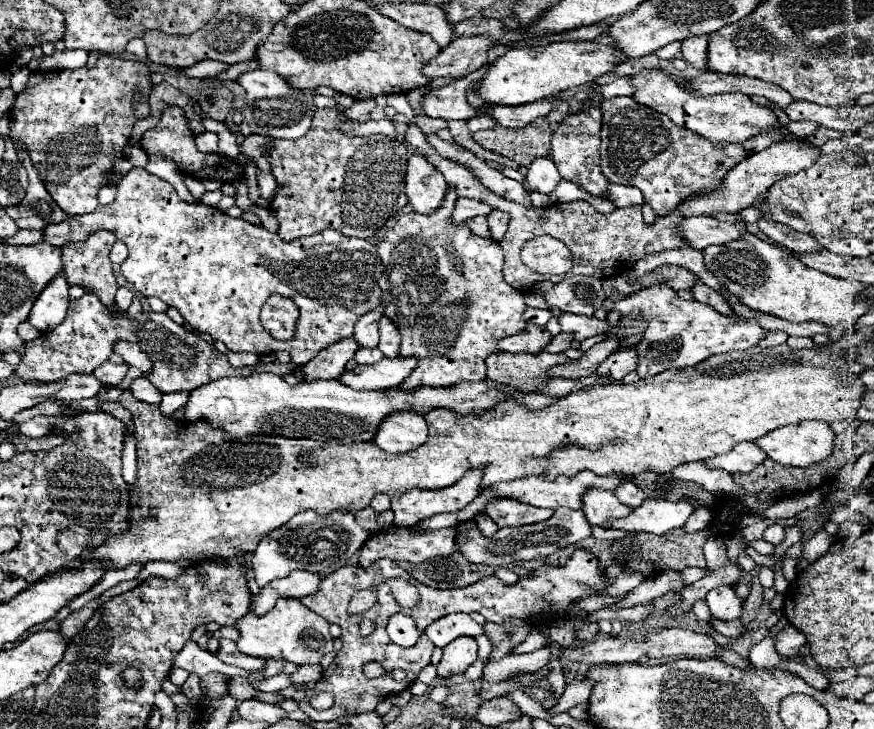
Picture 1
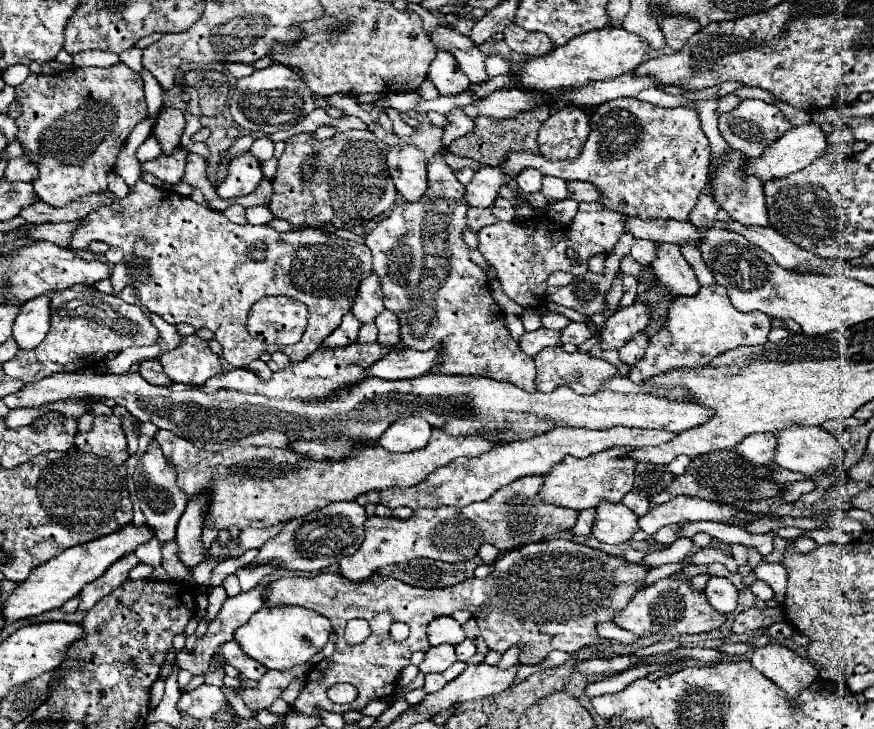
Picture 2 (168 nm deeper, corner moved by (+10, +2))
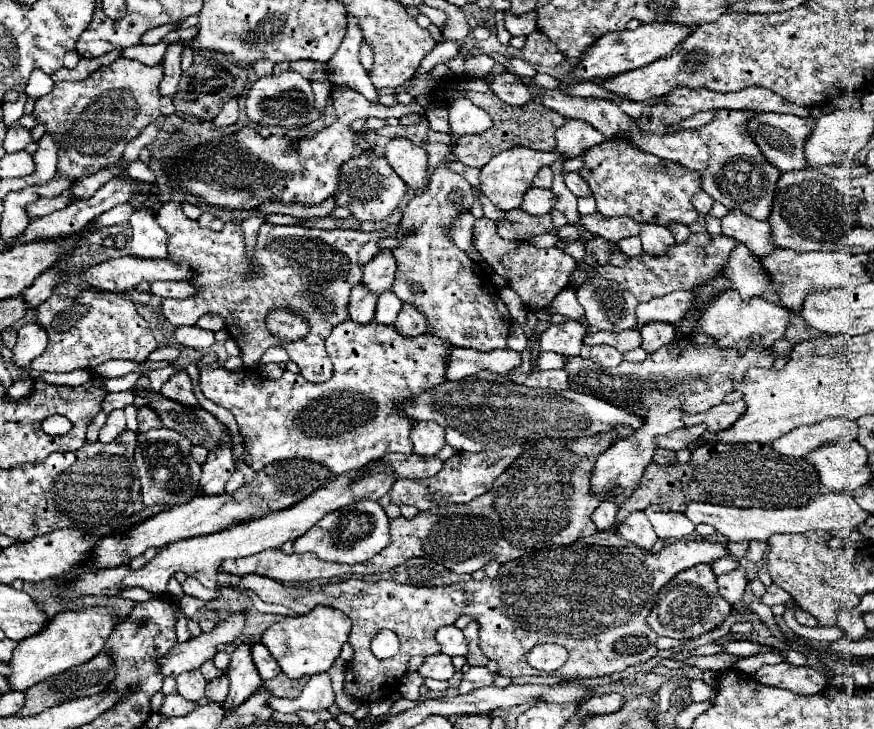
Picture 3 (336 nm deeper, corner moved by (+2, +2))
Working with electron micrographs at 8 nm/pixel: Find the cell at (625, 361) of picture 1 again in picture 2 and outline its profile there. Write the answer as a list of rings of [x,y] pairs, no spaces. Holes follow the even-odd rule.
[[[638,333],[636,337],[632,337],[626,345],[622,345],[622,347],[618,349],[620,361],[626,363],[626,365],[636,365],[636,363],[642,359],[642,355],[644,355],[646,345],[648,345],[648,337],[642,335],[642,333]]]

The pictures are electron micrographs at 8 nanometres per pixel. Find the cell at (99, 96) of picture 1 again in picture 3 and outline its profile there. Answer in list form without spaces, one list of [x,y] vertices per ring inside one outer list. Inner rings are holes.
[[[120,57],[112,65],[102,67],[96,73],[92,73],[88,79],[76,81],[76,83],[68,83],[68,81],[56,83],[48,95],[40,97],[36,101],[34,115],[36,115],[38,123],[46,125],[46,129],[54,135],[54,139],[60,147],[58,175],[70,177],[70,179],[82,179],[82,177],[88,177],[88,175],[120,161],[124,155],[124,147],[132,141],[132,137],[138,137],[140,129],[144,129],[144,125],[150,125],[152,121],[156,121],[160,117],[158,85],[162,81],[162,75],[164,75],[162,65],[148,67],[140,61]]]

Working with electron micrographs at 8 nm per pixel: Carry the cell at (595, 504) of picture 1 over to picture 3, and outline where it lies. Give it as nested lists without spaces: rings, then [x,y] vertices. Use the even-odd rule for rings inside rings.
[[[642,511],[628,515],[626,521],[616,529],[616,533],[622,539],[626,539],[626,541],[630,541],[630,543],[634,543],[646,551],[650,551],[658,539],[654,529],[652,529],[652,523],[648,521],[648,517]]]

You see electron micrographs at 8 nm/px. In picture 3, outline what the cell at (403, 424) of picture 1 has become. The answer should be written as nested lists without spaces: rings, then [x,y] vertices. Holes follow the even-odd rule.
[[[420,421],[412,429],[412,443],[414,443],[414,453],[418,455],[436,455],[444,445],[444,429],[434,423],[434,421]]]

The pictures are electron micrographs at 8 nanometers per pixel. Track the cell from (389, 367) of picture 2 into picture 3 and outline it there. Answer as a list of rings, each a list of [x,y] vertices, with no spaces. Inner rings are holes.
[[[508,347],[494,349],[494,351],[476,351],[476,349],[452,349],[450,363],[448,363],[448,379],[460,381],[480,371],[490,373],[508,373],[522,363],[522,355]]]

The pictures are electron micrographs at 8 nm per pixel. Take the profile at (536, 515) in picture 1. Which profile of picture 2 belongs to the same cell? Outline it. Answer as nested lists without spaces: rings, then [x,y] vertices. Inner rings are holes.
[[[522,477],[512,485],[500,487],[488,499],[466,507],[436,507],[418,509],[408,521],[394,517],[368,517],[364,529],[364,545],[352,555],[340,561],[340,575],[350,581],[368,579],[384,565],[412,561],[418,557],[442,559],[450,563],[468,561],[476,555],[480,543],[492,543],[498,549],[514,549],[526,543],[536,543],[550,533],[564,531],[576,523],[578,513],[558,505],[548,505],[536,497],[542,477]]]

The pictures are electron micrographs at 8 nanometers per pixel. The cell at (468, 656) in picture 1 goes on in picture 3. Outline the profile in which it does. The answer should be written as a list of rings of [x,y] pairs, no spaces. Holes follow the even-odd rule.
[[[438,653],[438,655],[430,655],[424,659],[424,663],[420,665],[418,673],[422,677],[432,677],[432,679],[452,679],[454,675],[454,665],[452,665],[452,659],[444,653]]]

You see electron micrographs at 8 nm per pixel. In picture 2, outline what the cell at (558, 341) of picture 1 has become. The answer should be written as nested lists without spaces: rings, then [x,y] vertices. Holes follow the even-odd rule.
[[[570,323],[560,331],[560,345],[564,345],[564,343],[582,345],[586,339],[590,339],[590,331],[588,331],[586,323]]]

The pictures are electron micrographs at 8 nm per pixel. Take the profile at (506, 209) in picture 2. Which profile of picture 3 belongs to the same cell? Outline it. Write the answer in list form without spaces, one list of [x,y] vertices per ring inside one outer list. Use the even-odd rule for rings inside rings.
[[[532,187],[522,201],[522,207],[526,213],[530,215],[544,215],[544,213],[552,213],[554,209],[554,193],[550,189],[538,189]]]

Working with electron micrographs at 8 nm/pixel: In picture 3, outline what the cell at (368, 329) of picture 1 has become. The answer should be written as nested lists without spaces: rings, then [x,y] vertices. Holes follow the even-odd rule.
[[[380,249],[378,255],[364,267],[364,285],[374,291],[382,293],[392,287],[394,283],[394,273],[396,273],[396,259],[392,257],[390,249]]]

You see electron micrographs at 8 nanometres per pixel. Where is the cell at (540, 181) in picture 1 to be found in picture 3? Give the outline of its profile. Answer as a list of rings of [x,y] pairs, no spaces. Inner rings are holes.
[[[542,167],[536,177],[534,177],[534,185],[542,187],[542,189],[550,189],[552,187],[552,171],[550,167]]]

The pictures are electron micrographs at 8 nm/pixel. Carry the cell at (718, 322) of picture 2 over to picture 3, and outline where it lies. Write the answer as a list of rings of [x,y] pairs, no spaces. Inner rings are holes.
[[[724,291],[720,293],[712,305],[708,305],[708,309],[704,311],[704,315],[700,317],[700,325],[694,331],[696,341],[698,343],[706,343],[706,337],[712,337],[714,341],[718,341],[722,347],[732,347],[736,345],[738,349],[746,349],[746,345],[750,343],[750,337],[754,333],[762,335],[762,345],[772,345],[776,339],[784,337],[784,331],[790,325],[790,317],[794,313],[788,307],[782,307],[778,303],[770,303],[762,297],[752,297],[748,301],[744,301],[736,291]]]

